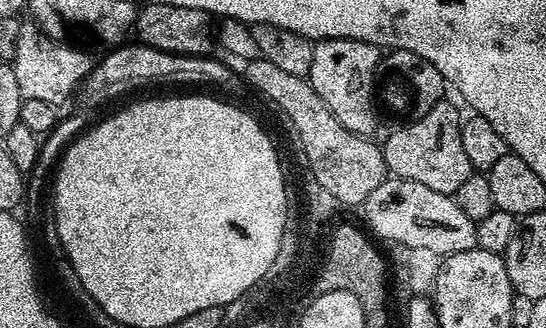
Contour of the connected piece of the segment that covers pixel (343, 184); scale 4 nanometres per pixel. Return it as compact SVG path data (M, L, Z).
M261 58L249 62L245 67L248 67L244 75L248 78L249 85L265 91L292 118L292 123L300 134L300 143L304 146L304 155L308 158L308 167L312 170L311 178L323 190L332 193L344 207L356 207L379 192L389 174L379 142L372 143L376 141L369 136L346 129L342 121L330 113L326 101L314 93L305 76L285 73L283 69L278 69L278 65L270 65L270 61Z

